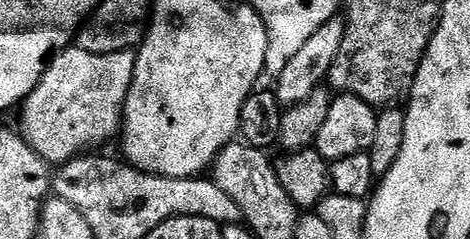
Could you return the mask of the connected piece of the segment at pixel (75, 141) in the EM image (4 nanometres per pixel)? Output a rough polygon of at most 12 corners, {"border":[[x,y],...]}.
{"border":[[77,44],[21,103],[21,137],[62,164],[120,133],[130,49]]}

